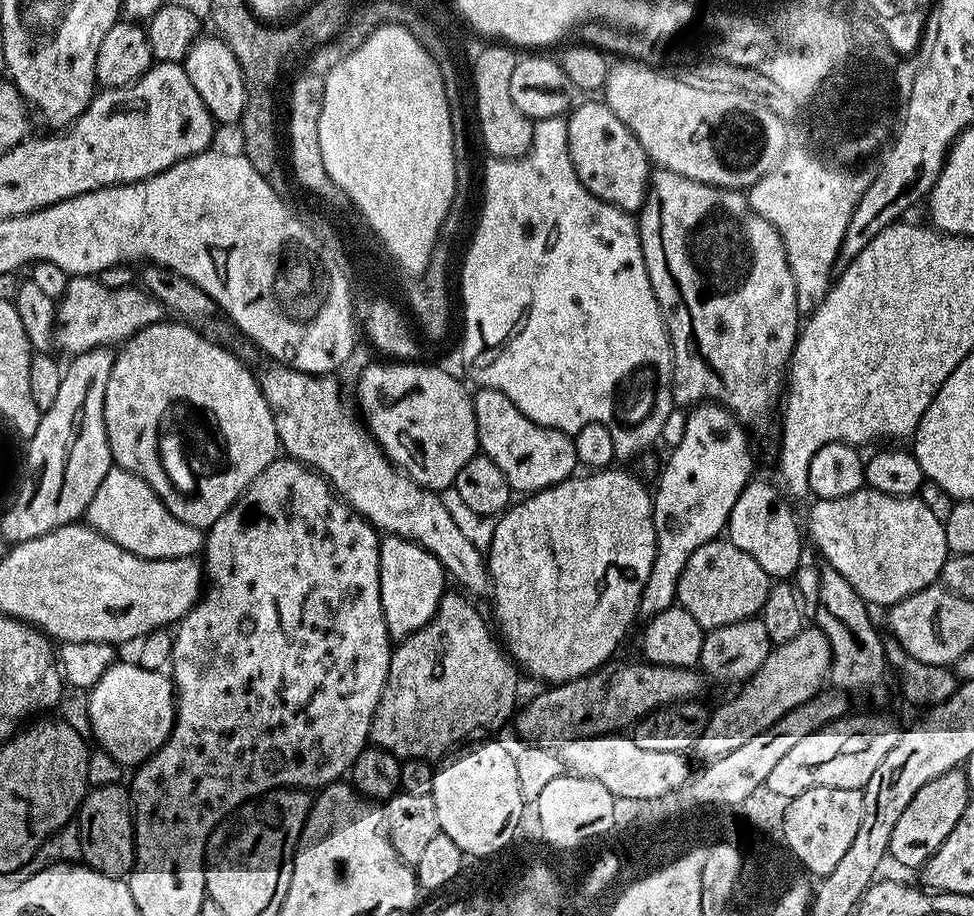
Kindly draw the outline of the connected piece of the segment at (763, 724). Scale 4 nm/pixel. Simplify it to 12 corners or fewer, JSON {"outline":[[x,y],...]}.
{"outline":[[826,634],[773,647],[733,700],[711,709],[694,755],[707,762],[821,691]]}

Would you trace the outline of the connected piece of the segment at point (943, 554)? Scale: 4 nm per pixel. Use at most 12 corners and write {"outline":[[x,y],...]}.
{"outline":[[916,496],[816,500],[823,563],[869,605],[941,579],[943,520]]}

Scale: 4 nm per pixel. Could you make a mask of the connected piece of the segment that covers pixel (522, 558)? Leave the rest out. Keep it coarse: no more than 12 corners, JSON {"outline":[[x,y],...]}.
{"outline":[[617,466],[525,495],[486,547],[507,655],[609,663],[656,554]]}

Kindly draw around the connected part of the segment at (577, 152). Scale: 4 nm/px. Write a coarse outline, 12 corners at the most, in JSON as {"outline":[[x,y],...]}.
{"outline":[[596,98],[566,116],[570,162],[590,194],[639,213],[648,156]]}

